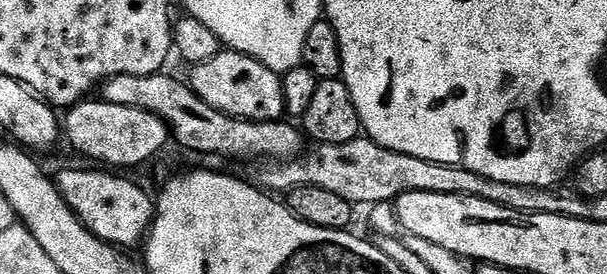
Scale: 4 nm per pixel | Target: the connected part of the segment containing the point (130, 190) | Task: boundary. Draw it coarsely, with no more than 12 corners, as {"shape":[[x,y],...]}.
{"shape":[[63,171],[67,208],[116,249],[142,244],[156,204],[122,174]]}

